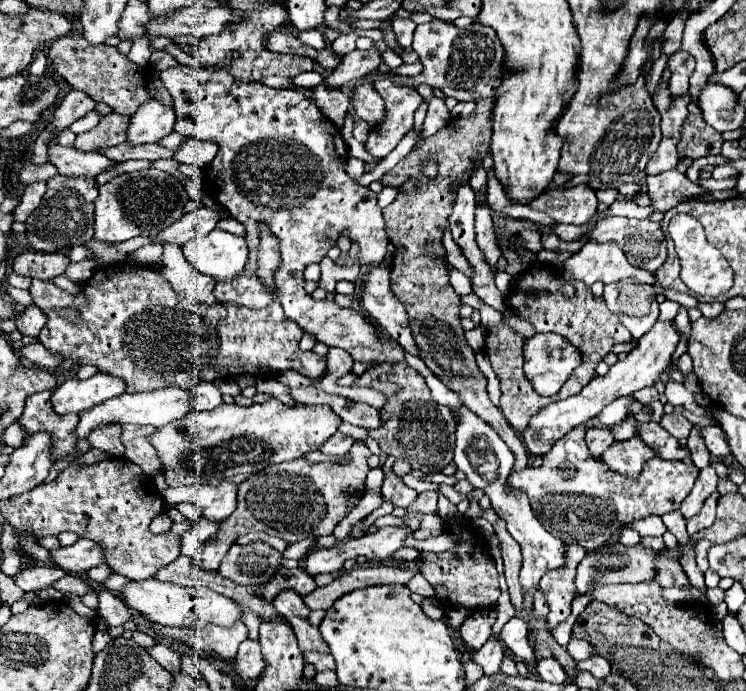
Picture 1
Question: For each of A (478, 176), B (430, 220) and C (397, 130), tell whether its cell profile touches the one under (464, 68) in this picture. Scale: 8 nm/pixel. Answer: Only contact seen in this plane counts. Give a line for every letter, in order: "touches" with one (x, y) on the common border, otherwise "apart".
A: apart
B: touches (484, 98)
C: touches (402, 84)

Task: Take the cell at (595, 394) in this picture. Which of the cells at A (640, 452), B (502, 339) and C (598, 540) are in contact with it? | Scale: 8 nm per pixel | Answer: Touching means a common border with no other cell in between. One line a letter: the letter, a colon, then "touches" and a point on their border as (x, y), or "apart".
A: apart
B: touches (531, 418)
C: touches (561, 438)

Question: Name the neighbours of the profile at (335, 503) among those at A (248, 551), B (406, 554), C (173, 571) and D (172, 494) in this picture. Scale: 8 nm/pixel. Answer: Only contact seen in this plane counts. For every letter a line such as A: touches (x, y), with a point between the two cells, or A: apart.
A: touches (224, 556)
B: apart
C: touches (196, 568)
D: touches (236, 504)

